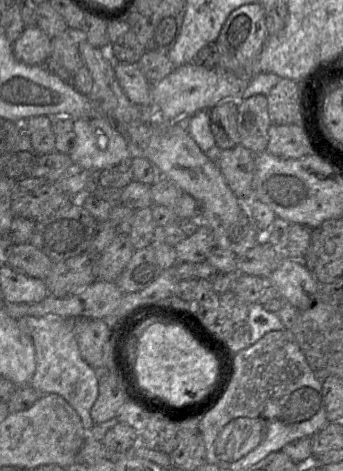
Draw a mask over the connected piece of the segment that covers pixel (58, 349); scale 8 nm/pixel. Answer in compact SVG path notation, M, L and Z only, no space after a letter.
M46 315L46 316L24 316L20 319L18 319L18 323L20 328L23 330L23 332L30 336L34 349L35 349L35 359L36 359L36 367L35 372L29 382L29 385L31 385L34 389L39 391L42 395L47 394L57 394L61 396L63 399L66 400L66 402L76 411L78 416L81 419L82 426L86 431L90 431L90 429L93 427L94 422L91 418L90 411L95 403L97 396L98 396L98 376L96 374L96 371L94 368L92 368L89 364L86 363L86 361L82 358L78 343L76 340L75 332L74 332L74 321L75 319L86 319L86 318L63 318L57 315Z

